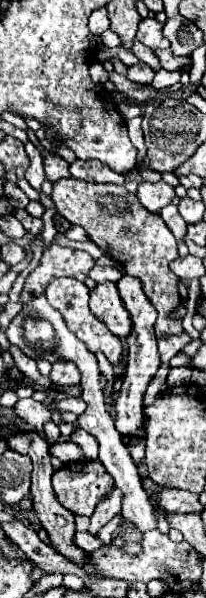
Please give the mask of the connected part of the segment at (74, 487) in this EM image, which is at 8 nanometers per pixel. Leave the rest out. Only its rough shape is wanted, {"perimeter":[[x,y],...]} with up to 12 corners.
{"perimeter":[[97,459],[53,473],[57,501],[91,517],[113,477]]}

